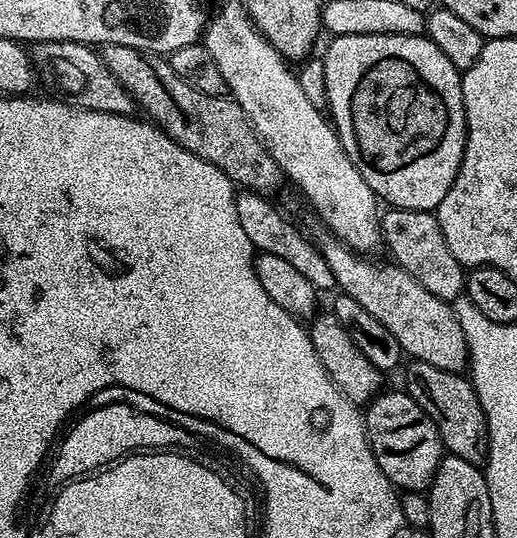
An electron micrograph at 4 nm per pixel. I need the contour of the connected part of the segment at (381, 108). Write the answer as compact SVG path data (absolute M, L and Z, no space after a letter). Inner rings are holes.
M366 34L365 36L335 36L330 39L327 54L322 55L325 70L325 88L327 89L326 109L330 121L338 134L345 152L353 160L353 164L365 176L365 184L373 188L376 198L382 200L388 207L397 210L429 210L438 211L441 200L453 188L453 180L461 168L461 160L467 143L467 117L463 103L463 83L461 72L453 64L449 64L449 56L437 48L430 38L423 34L417 36L397 36L396 34Z

